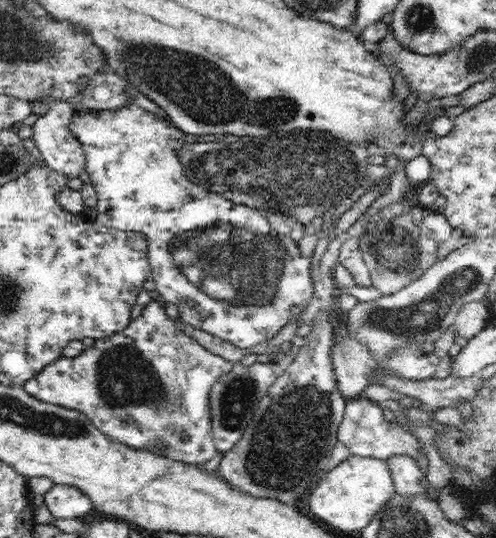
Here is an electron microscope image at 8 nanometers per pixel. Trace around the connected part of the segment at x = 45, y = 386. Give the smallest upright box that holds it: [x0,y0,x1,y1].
[25,301,235,464]

